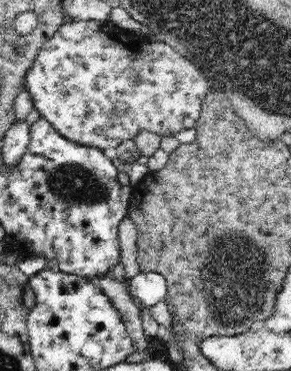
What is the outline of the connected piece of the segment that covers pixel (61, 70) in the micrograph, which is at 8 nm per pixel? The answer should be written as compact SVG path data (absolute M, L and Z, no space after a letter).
M68 20L67 23L59 27L55 35L41 47L40 53L38 53L34 65L32 65L32 69L28 71L25 87L30 91L34 106L40 110L40 115L48 118L62 137L69 139L72 143L100 149L102 151L110 148L116 149L116 147L120 147L124 141L134 141L134 139L138 139L138 135L142 135L144 131L146 131L146 133L156 133L156 135L160 135L160 137L172 137L176 135L176 133L180 133L180 131L192 129L200 119L202 103L204 103L204 99L206 99L206 95L208 95L210 91L209 82L205 76L198 71L198 68L191 60L182 57L171 45L162 43L156 39L151 39L145 33L139 35L130 34L113 23L86 20Z

